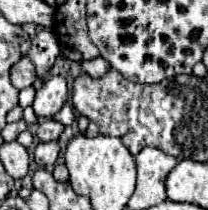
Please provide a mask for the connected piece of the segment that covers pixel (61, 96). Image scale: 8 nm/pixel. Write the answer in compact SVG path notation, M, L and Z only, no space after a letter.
M62 76L48 78L44 86L36 92L36 98L32 102L34 114L38 118L52 118L64 106L66 98L68 98L66 80Z

